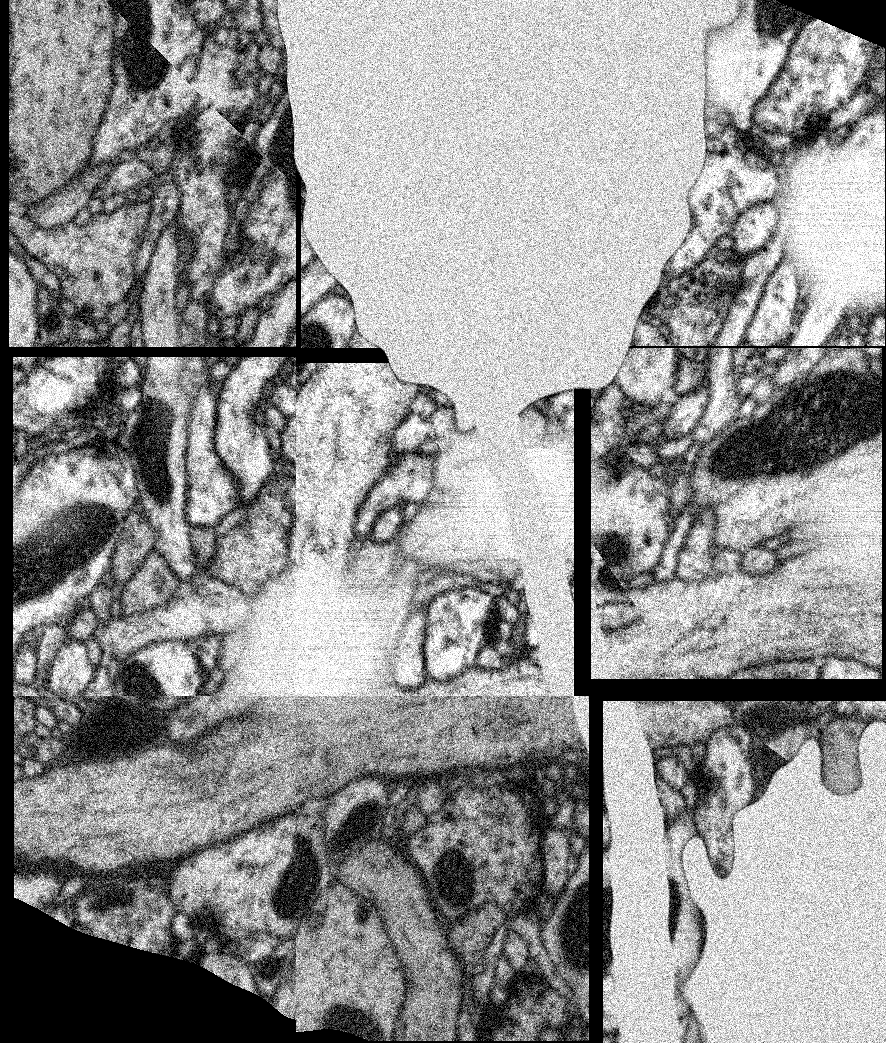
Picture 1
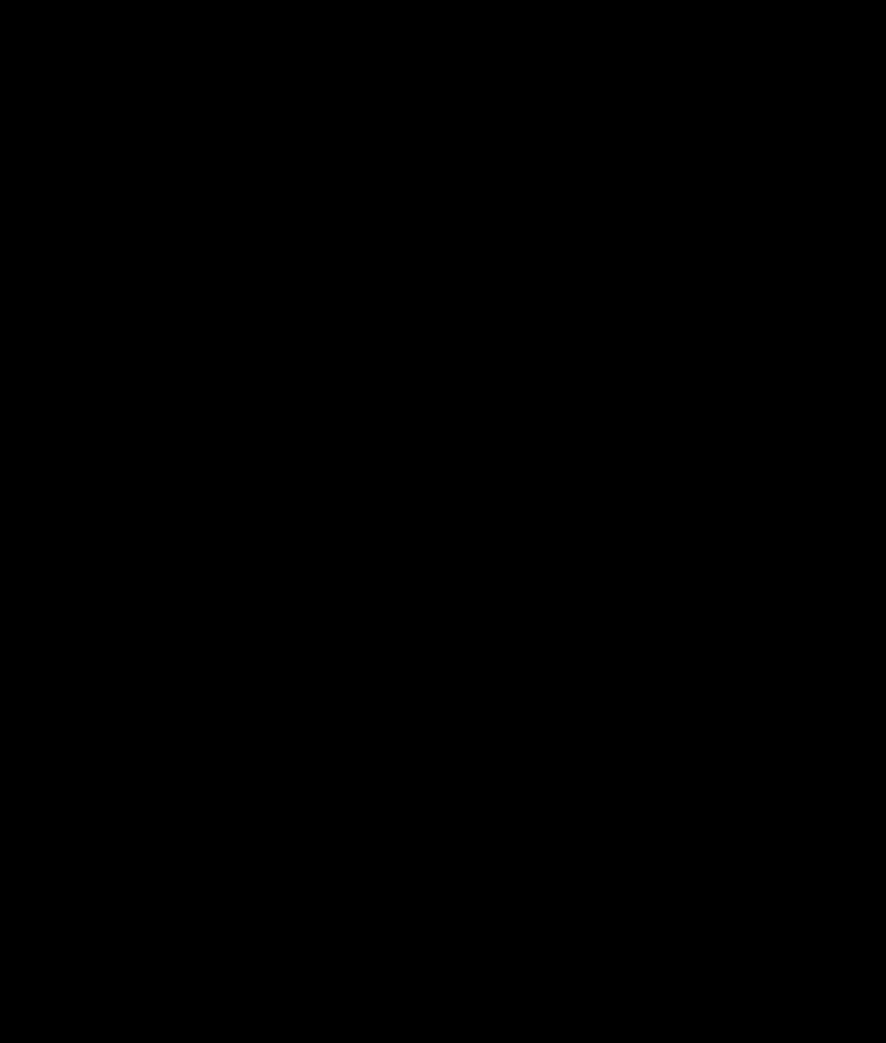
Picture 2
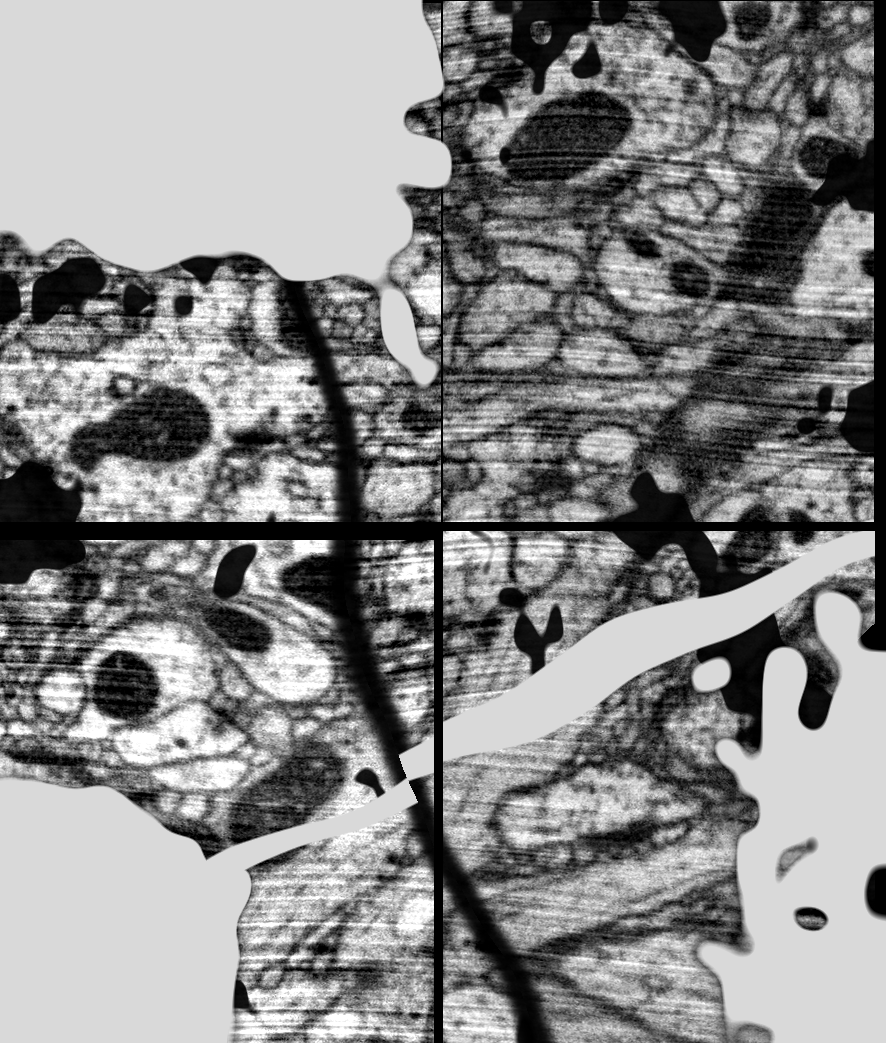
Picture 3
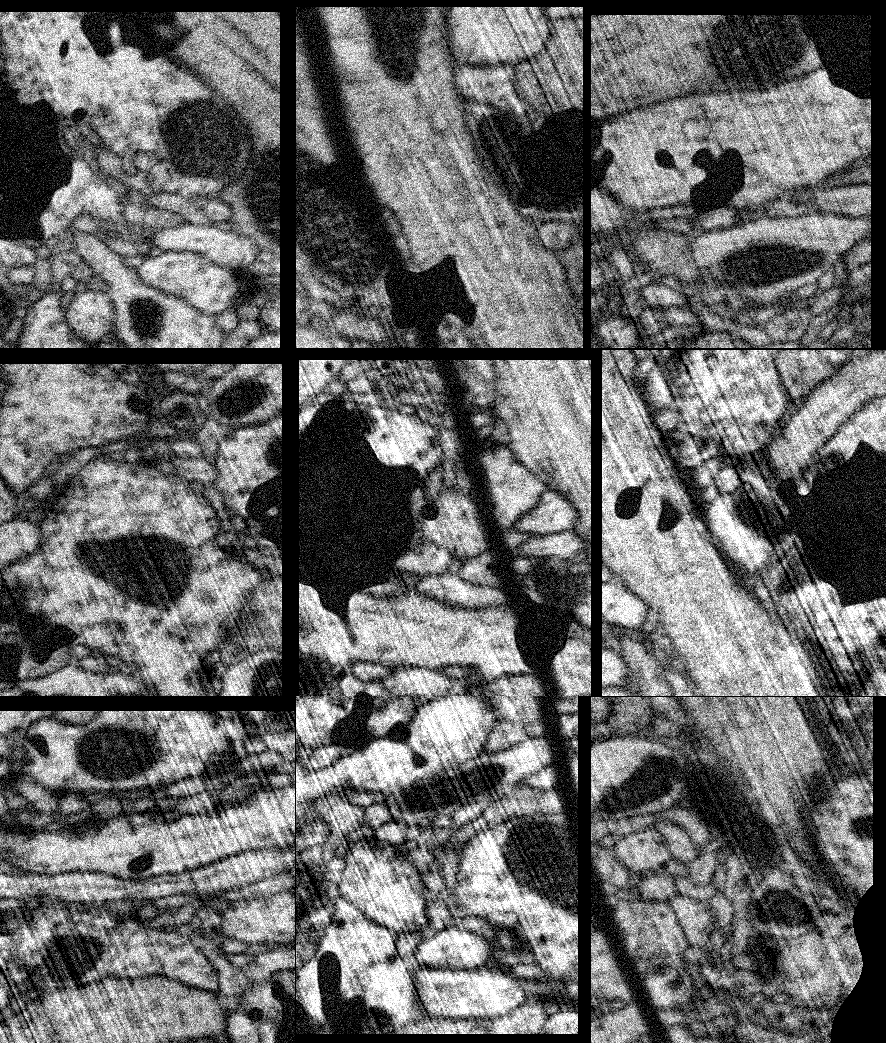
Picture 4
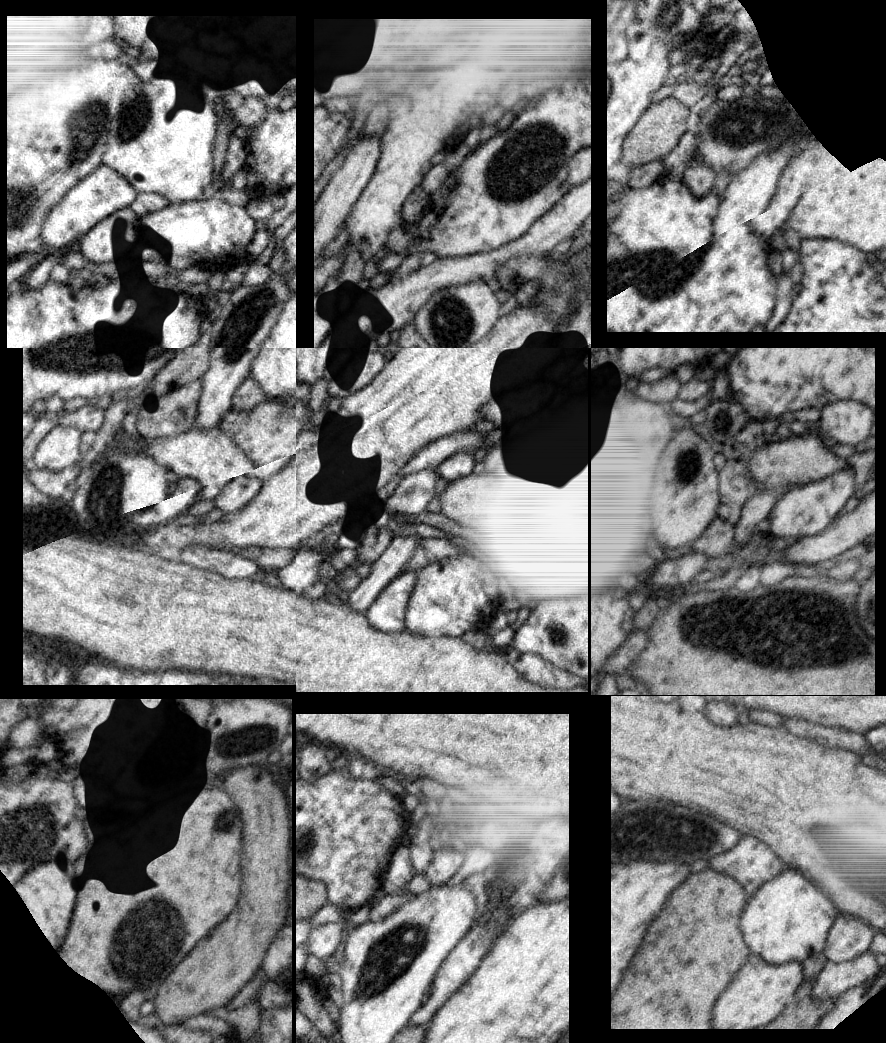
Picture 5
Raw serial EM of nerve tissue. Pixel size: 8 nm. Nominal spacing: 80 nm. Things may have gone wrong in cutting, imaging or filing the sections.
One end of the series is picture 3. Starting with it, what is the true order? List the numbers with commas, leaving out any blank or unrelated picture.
3, 4, 5, 1

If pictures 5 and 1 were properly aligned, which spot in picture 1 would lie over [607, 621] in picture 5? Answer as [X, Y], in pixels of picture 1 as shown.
[634, 508]

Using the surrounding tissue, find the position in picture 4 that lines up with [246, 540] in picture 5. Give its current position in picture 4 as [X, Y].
[632, 669]

